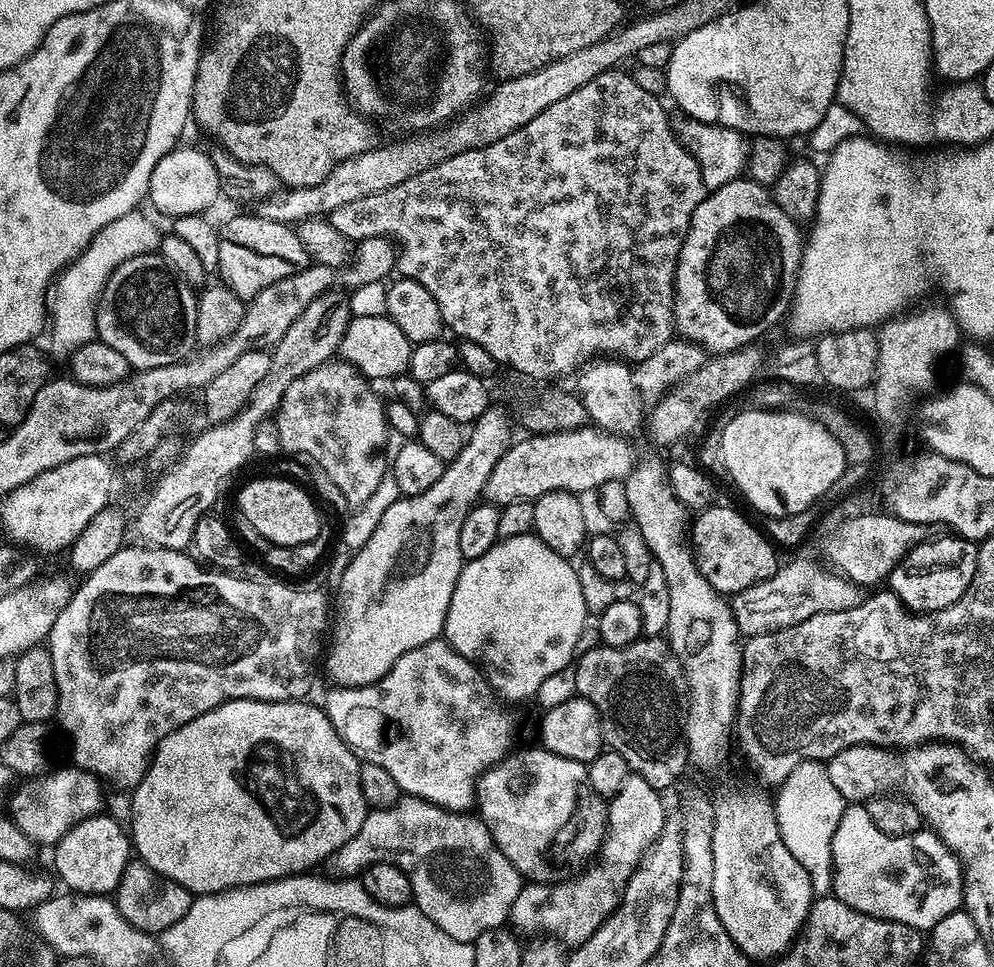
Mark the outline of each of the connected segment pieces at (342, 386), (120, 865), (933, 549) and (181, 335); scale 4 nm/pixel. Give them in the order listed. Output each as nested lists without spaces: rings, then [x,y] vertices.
[[[329,362],[322,366],[318,366],[314,370],[310,370],[306,374],[302,374],[302,378],[298,378],[292,382],[289,388],[287,388],[286,394],[282,398],[282,402],[280,403],[279,408],[277,408],[274,417],[276,425],[278,426],[278,434],[282,437],[284,452],[293,454],[297,451],[306,451],[313,454],[316,459],[319,459],[321,464],[328,469],[328,472],[331,472],[332,478],[336,480],[336,483],[344,488],[348,500],[353,503],[352,508],[362,506],[362,502],[366,502],[366,498],[370,498],[370,494],[374,494],[374,490],[378,487],[378,482],[382,482],[382,478],[389,475],[390,472],[390,448],[388,452],[388,436],[390,437],[390,429],[388,427],[388,419],[384,413],[386,404],[382,399],[381,393],[379,391],[376,393],[371,387],[375,388],[370,383],[368,377],[360,375],[360,371],[358,371],[357,368],[352,367],[352,365],[343,362]]]
[[[97,814],[78,822],[54,846],[51,867],[67,891],[81,896],[108,896],[115,893],[130,859],[130,836],[116,820]]]
[[[944,534],[941,540],[929,538],[924,543],[914,546],[896,563],[896,568],[890,577],[890,591],[895,594],[900,603],[912,614],[937,612],[962,598],[974,578],[976,569],[977,545],[971,540],[963,539],[955,534]]]
[[[149,254],[139,256],[138,258],[130,258],[130,262],[122,262],[122,266],[118,266],[114,270],[114,274],[110,274],[110,278],[106,282],[106,286],[100,291],[100,298],[96,302],[96,335],[106,346],[118,350],[118,354],[122,354],[122,358],[126,358],[126,362],[133,369],[153,368],[154,366],[170,366],[179,360],[187,360],[193,355],[194,349],[197,347],[196,341],[196,304],[197,293],[194,291],[193,285],[187,284],[186,281],[175,276],[168,267],[164,265],[164,259],[159,254]]]

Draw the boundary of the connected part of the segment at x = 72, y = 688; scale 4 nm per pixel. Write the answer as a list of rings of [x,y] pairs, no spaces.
[[[124,546],[119,552],[102,562],[98,570],[87,573],[80,584],[80,589],[73,591],[68,604],[58,614],[50,630],[46,647],[54,666],[54,682],[58,702],[55,719],[60,720],[68,740],[72,743],[71,763],[89,772],[101,781],[109,780],[120,788],[135,789],[148,761],[156,751],[156,745],[166,734],[186,726],[186,722],[199,718],[219,708],[226,700],[258,700],[261,702],[283,702],[285,700],[304,700],[312,688],[312,675],[316,672],[316,659],[321,659],[322,649],[326,644],[326,633],[330,628],[328,600],[316,588],[291,588],[288,584],[259,584],[256,580],[239,580],[239,575],[209,570],[193,560],[184,550],[166,550],[147,546]]]

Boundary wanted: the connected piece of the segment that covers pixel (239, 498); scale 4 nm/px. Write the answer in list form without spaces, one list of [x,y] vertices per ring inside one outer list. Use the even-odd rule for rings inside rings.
[[[264,476],[261,480],[252,480],[236,496],[236,504],[244,515],[244,520],[269,545],[278,547],[296,547],[310,542],[318,534],[322,525],[320,512],[316,509],[313,493],[299,488],[292,480],[283,480],[280,476]]]

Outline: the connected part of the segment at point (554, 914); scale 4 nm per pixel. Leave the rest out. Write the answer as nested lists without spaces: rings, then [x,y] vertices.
[[[629,774],[619,790],[607,801],[608,831],[604,833],[604,840],[600,844],[599,851],[587,865],[589,868],[581,876],[572,874],[551,884],[525,883],[520,889],[518,898],[514,898],[511,923],[517,929],[525,928],[526,931],[532,932],[528,934],[551,934],[565,946],[575,946],[589,940],[606,922],[610,913],[616,911],[630,878],[640,867],[640,859],[644,857],[644,852],[660,837],[661,832],[665,831],[664,800],[660,796],[663,795],[657,788],[650,786],[646,778]]]

